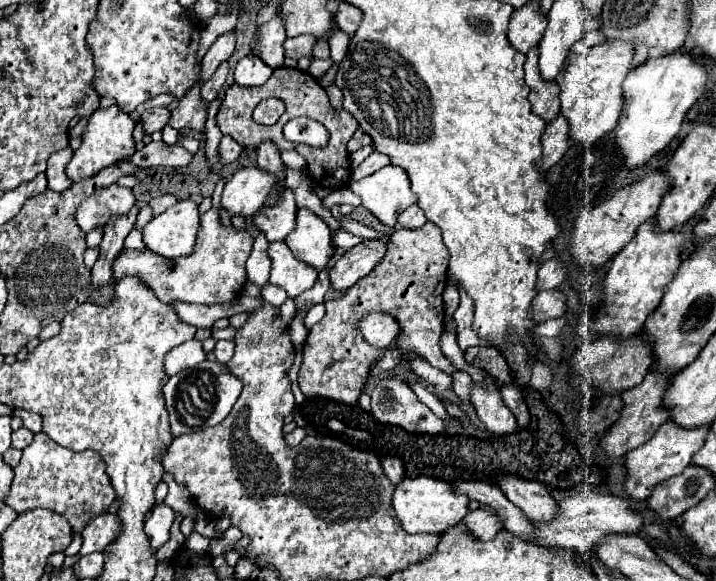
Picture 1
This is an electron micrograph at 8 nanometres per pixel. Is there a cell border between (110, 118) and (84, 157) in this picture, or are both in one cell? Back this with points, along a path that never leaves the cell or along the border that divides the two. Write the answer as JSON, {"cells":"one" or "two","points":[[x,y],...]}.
{"cells":"one","points":[[86,150]]}

